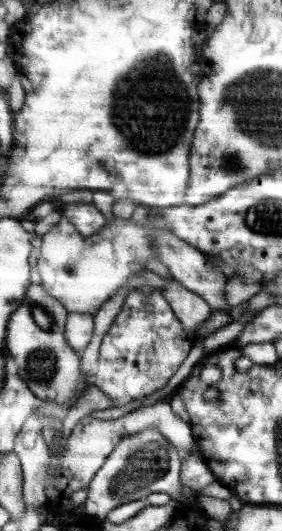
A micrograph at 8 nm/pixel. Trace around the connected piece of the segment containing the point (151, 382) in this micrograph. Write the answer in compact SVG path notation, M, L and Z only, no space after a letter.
M136 289L128 294L120 313L104 336L93 385L112 399L112 407L125 406L161 390L178 371L193 347L182 322L160 290Z

